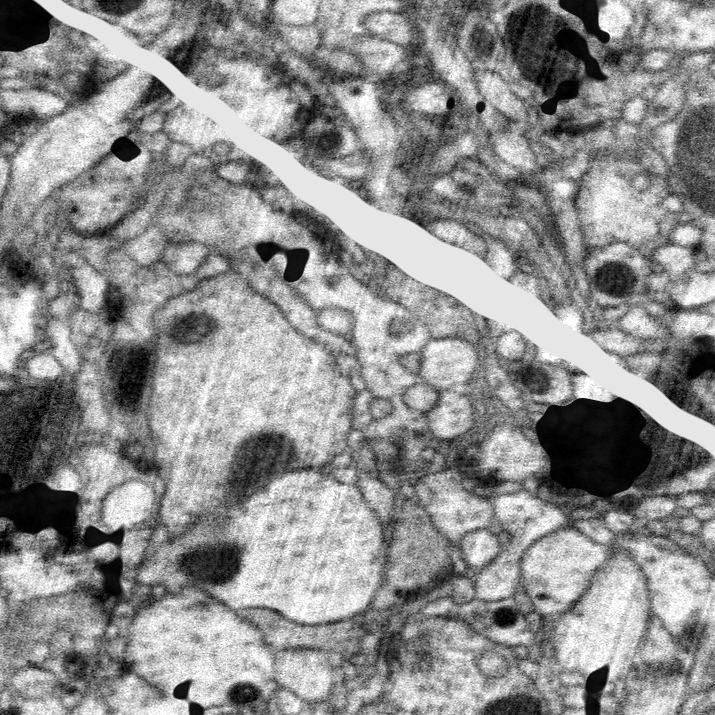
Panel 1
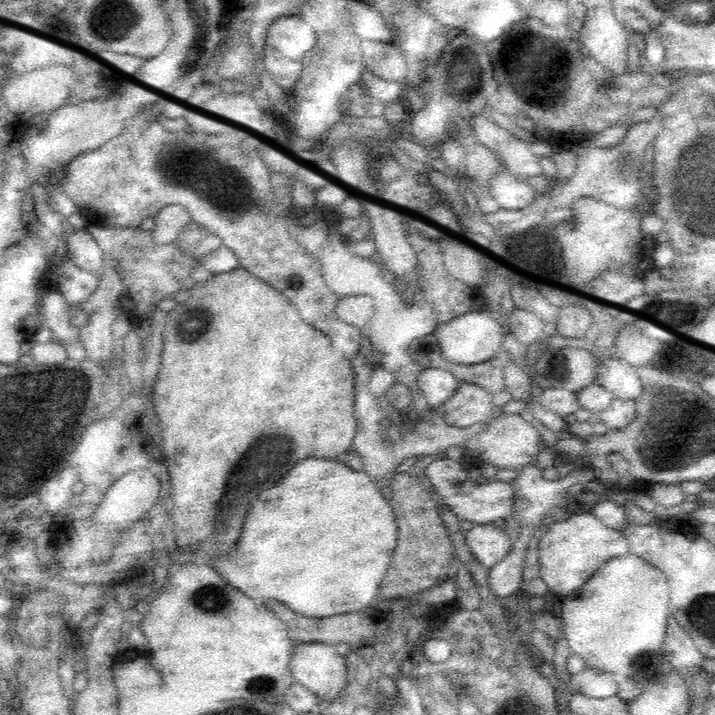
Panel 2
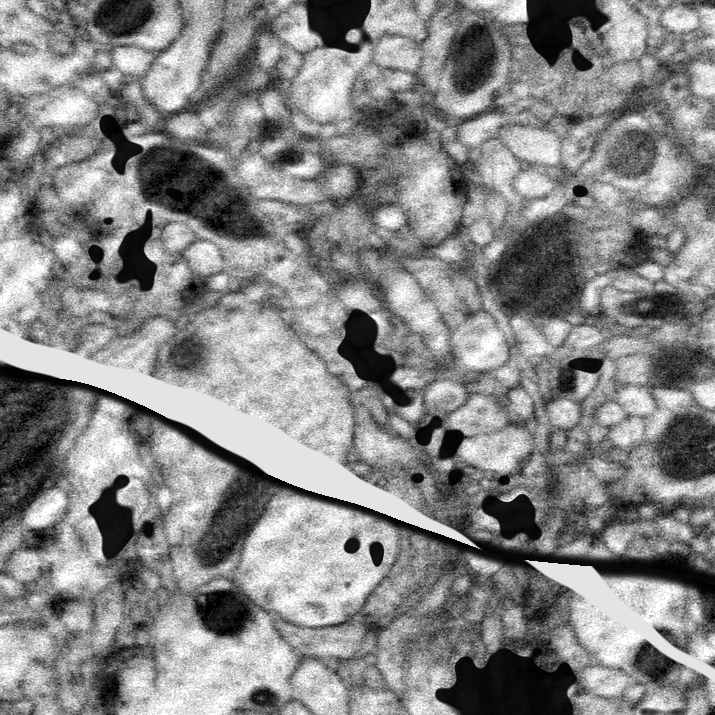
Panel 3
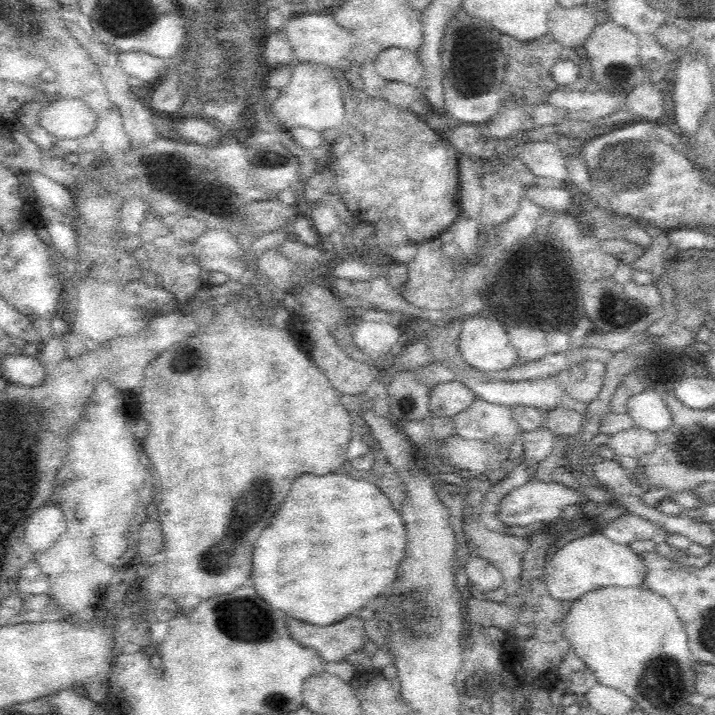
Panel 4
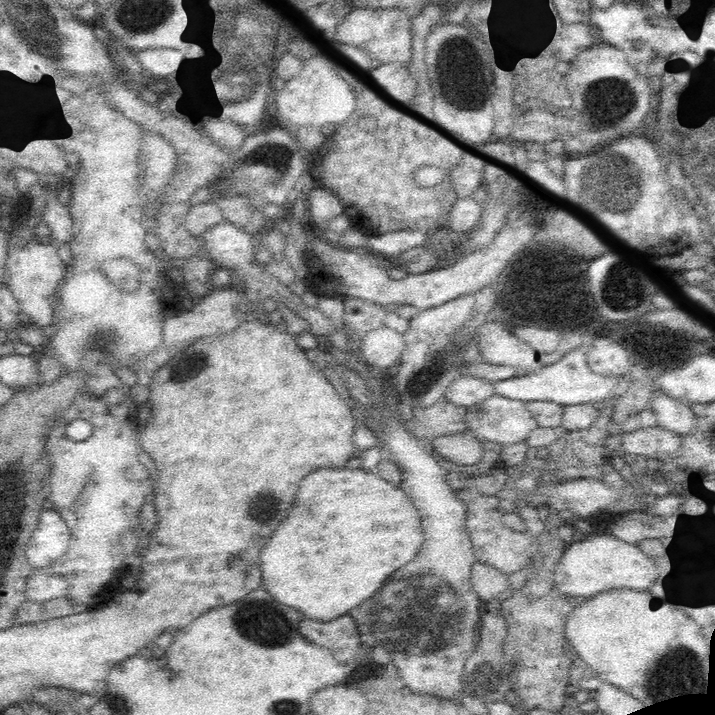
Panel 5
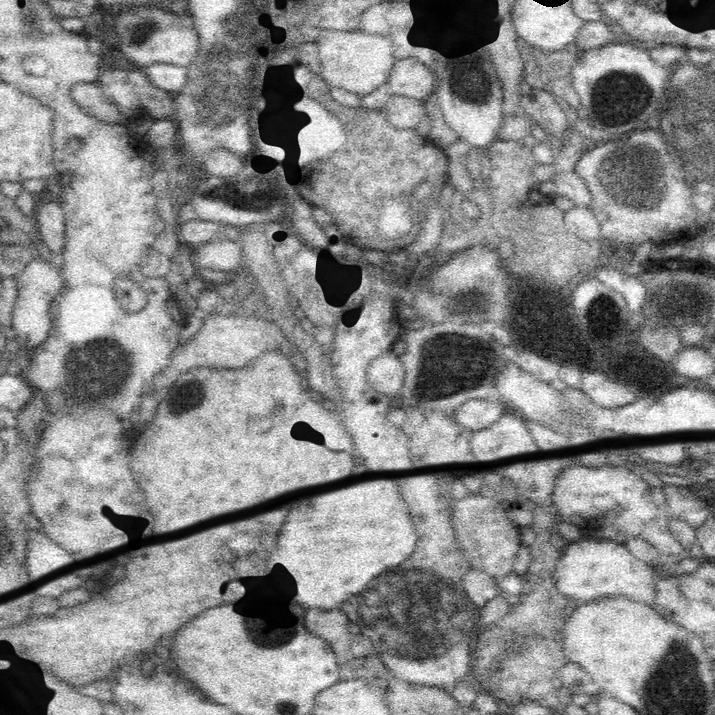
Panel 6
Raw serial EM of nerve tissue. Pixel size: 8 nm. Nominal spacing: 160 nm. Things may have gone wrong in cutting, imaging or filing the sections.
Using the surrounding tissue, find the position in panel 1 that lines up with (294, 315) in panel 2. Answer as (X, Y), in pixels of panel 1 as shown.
(285, 333)

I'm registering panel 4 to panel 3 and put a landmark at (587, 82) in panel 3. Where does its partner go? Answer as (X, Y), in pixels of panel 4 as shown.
(580, 95)

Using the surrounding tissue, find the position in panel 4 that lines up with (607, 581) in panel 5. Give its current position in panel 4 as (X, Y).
(601, 588)

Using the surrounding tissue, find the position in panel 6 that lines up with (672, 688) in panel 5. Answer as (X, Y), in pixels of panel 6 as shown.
(665, 689)

